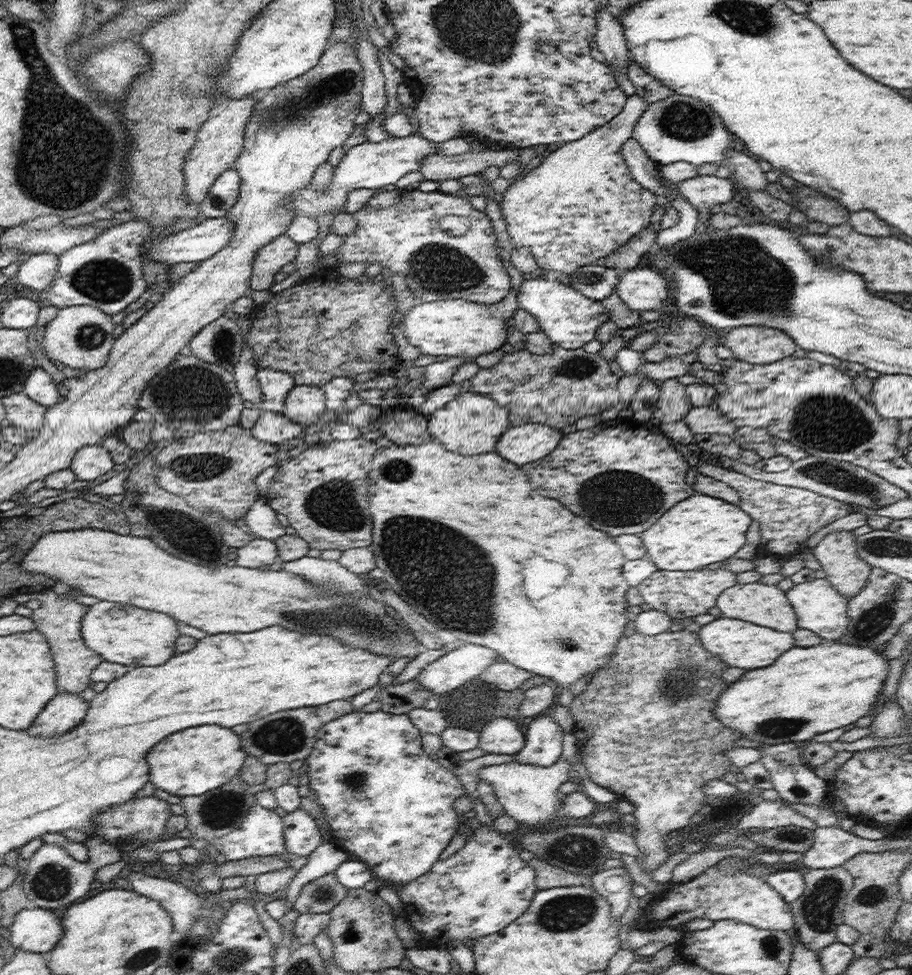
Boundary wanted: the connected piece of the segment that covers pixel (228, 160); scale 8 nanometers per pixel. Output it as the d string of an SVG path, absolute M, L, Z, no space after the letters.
M222 95L211 103L208 120L200 127L196 142L185 162L186 196L191 203L200 205L220 173L232 169L239 159L245 145L245 128L251 119L256 101L254 95L240 99Z

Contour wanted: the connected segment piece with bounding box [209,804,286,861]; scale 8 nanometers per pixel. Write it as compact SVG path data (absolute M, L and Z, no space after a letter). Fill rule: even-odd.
M254 805L241 827L213 839L209 848L222 853L228 861L242 860L255 855L286 854L283 818L275 811Z

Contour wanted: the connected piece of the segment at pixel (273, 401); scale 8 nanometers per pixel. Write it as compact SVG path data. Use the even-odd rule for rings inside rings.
M260 367L257 379L262 392L260 410L283 413L288 392L296 385L294 377L284 371Z

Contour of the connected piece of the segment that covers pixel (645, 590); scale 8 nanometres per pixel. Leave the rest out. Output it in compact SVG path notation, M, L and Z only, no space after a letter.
M727 568L700 569L693 571L665 571L657 569L649 578L643 580L637 589L642 595L643 602L650 604L654 610L667 612L675 622L681 622L684 618L698 616L707 613L710 608L716 606L717 598L731 586L736 584L736 572L730 572Z

